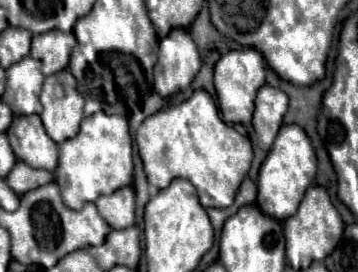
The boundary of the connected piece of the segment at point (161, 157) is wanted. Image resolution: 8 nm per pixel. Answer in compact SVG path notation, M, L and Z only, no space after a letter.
M194 90L182 104L148 116L136 132L136 144L150 186L160 190L174 178L186 178L194 184L204 208L228 208L252 162L252 144L248 136L242 136L222 122L206 90Z

